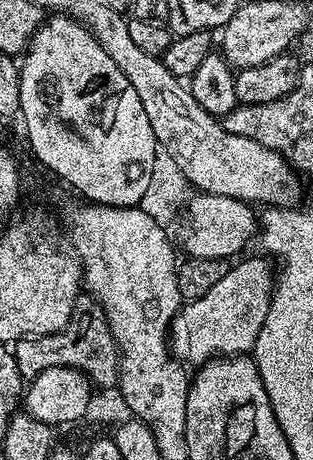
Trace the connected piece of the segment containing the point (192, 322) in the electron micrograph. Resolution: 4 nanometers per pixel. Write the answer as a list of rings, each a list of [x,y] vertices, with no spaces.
[[[243,258],[238,261],[243,263],[235,262],[226,270],[224,277],[204,293],[204,297],[183,302],[170,322],[168,336],[175,359],[186,365],[201,365],[215,357],[253,352],[260,325],[264,325],[264,317],[268,317],[268,305],[276,282],[275,268],[270,268],[271,260],[261,258]]]

